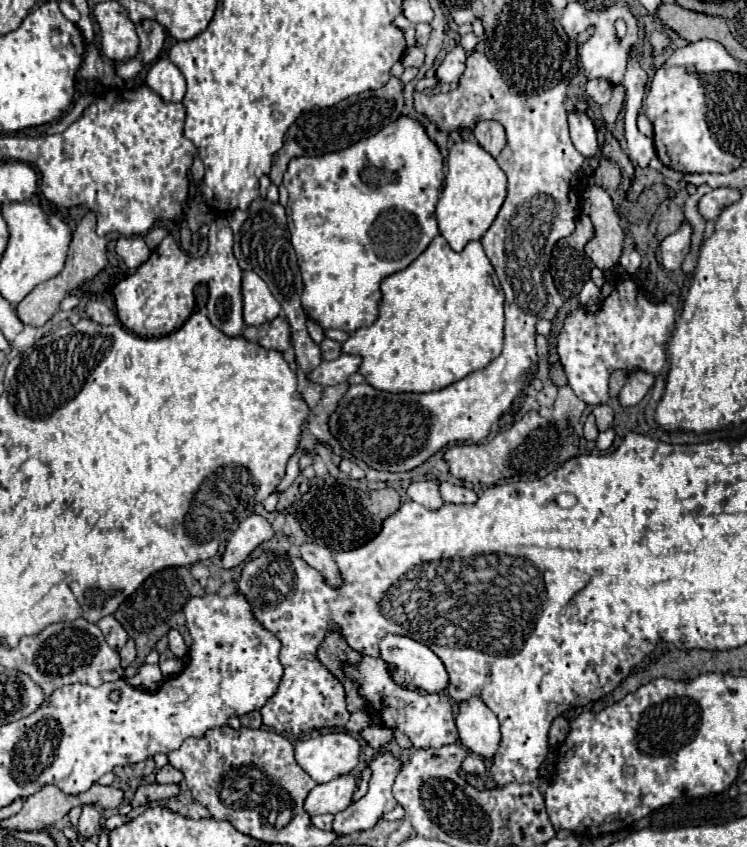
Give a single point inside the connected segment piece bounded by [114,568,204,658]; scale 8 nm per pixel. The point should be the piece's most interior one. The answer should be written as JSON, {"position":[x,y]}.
{"position":[156,607]}

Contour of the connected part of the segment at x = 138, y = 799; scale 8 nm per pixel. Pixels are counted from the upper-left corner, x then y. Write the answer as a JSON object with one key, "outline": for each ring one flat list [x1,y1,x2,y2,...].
{"outline":[[144,784,144,786,138,786,134,798,130,800,130,804,136,808,136,806,142,806,142,804,148,804,148,802,156,802,156,800,168,800,172,796,178,794,178,784]]}

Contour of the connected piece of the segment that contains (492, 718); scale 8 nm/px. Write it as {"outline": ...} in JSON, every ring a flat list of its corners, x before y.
{"outline":[[480,696,468,698,458,704,456,714,460,742,482,758,492,758,500,744,500,724,496,714,482,702]]}

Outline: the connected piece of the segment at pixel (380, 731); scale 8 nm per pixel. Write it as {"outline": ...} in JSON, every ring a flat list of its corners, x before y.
{"outline":[[364,728,360,732,360,736,374,748,374,750,382,750,384,746,388,746,388,742,394,738,392,730,388,728]]}

